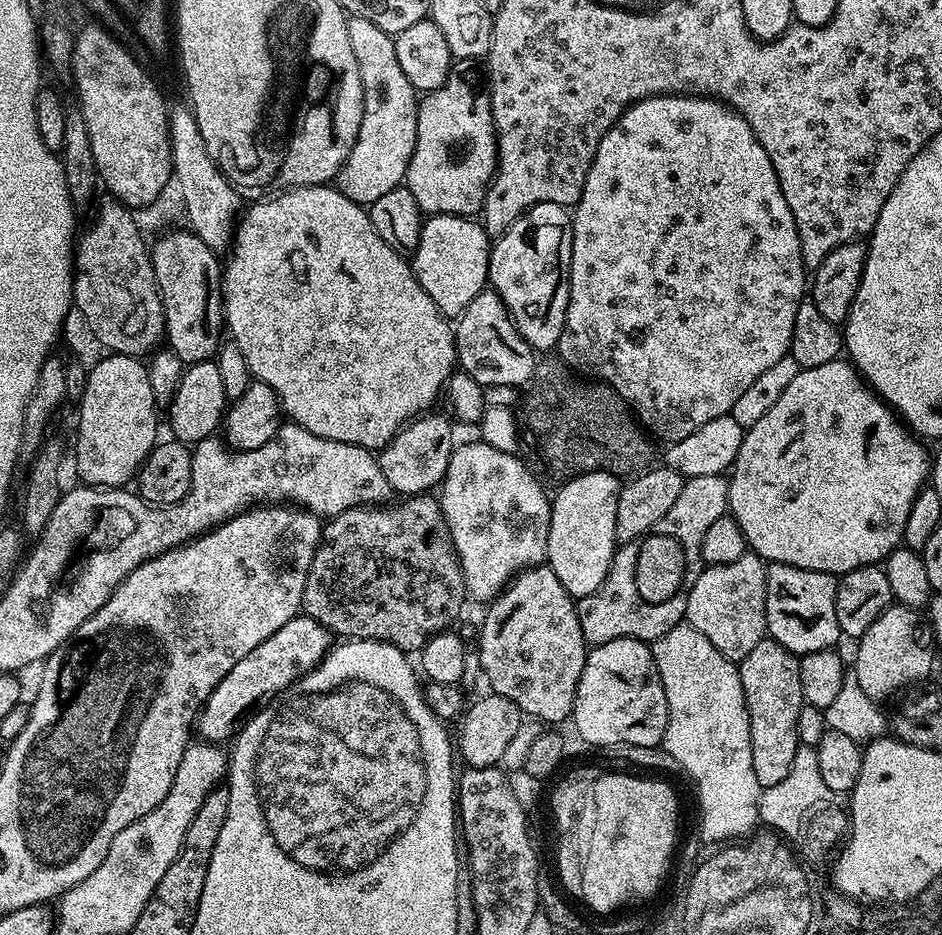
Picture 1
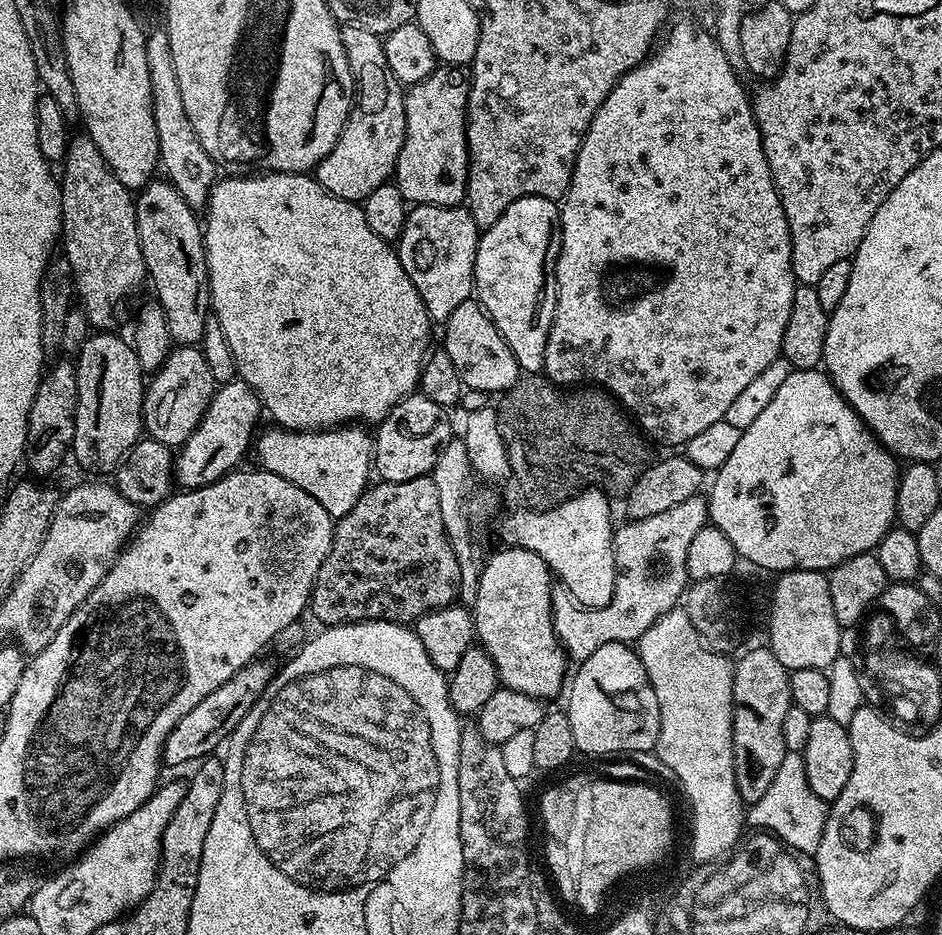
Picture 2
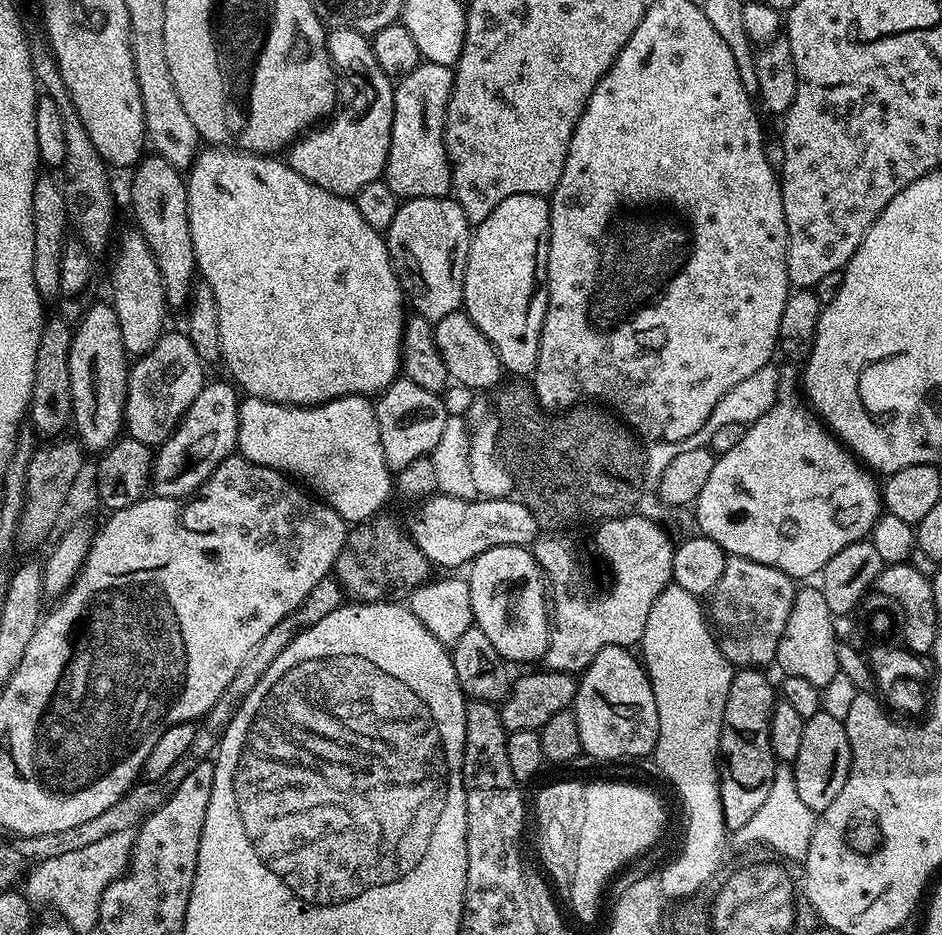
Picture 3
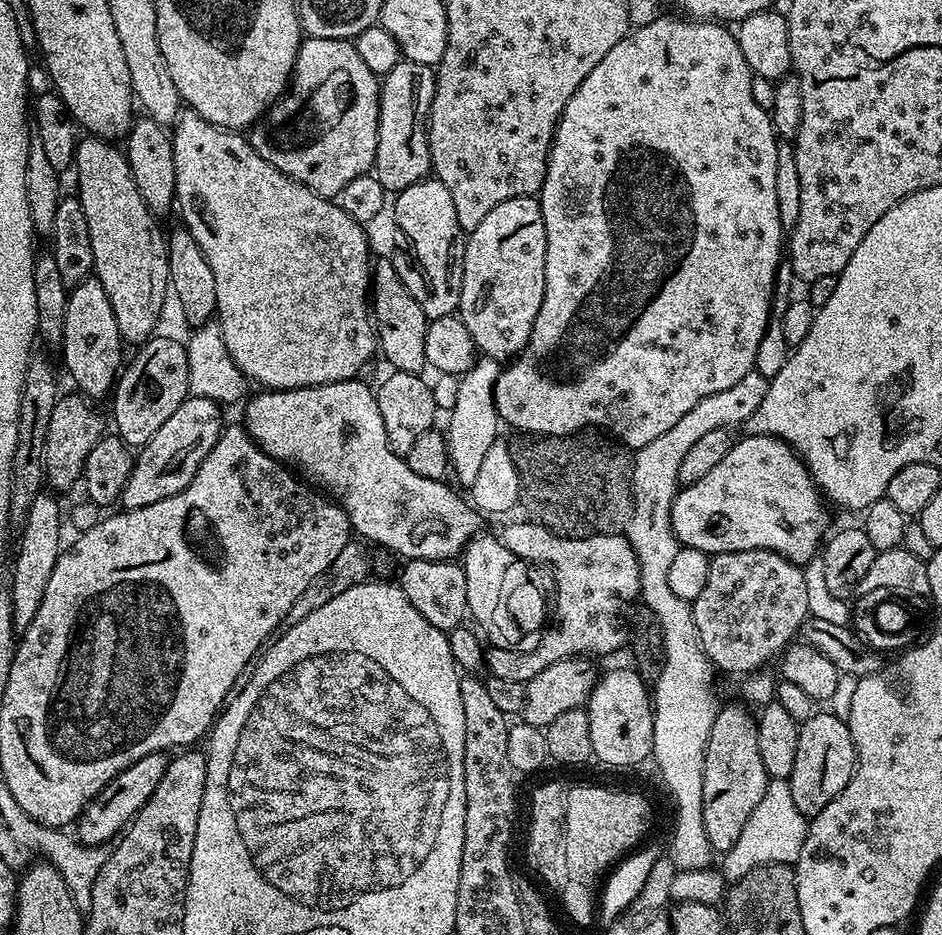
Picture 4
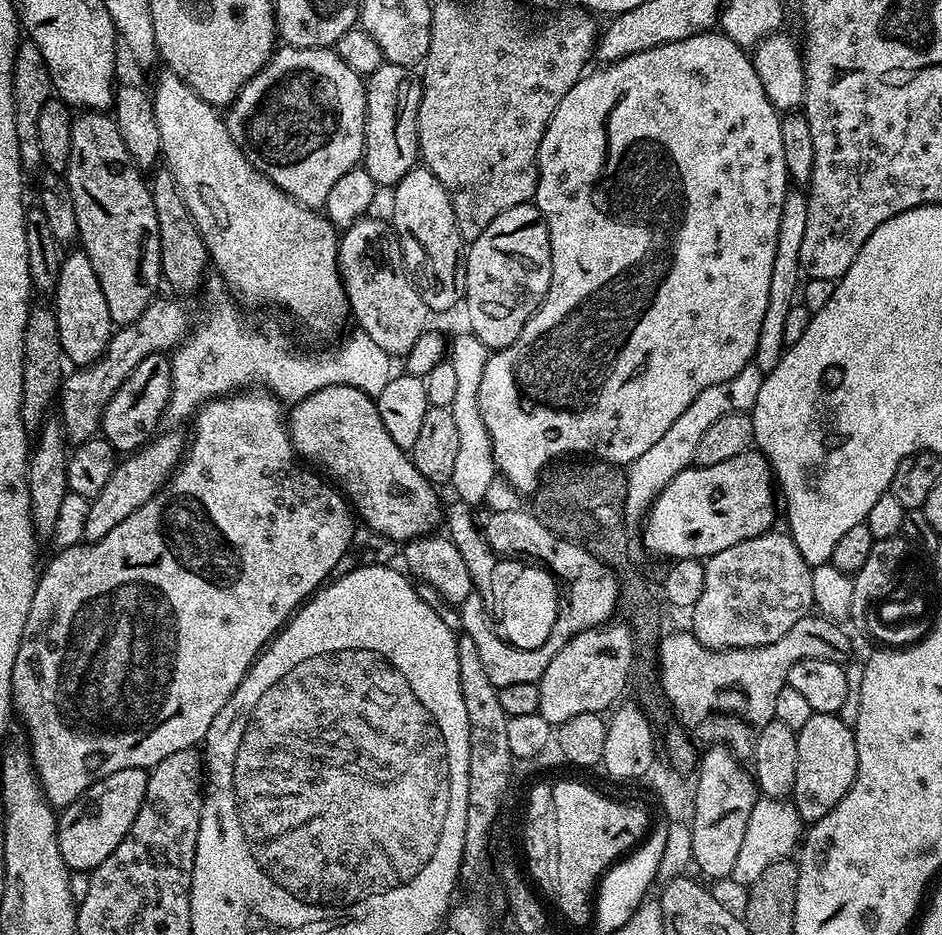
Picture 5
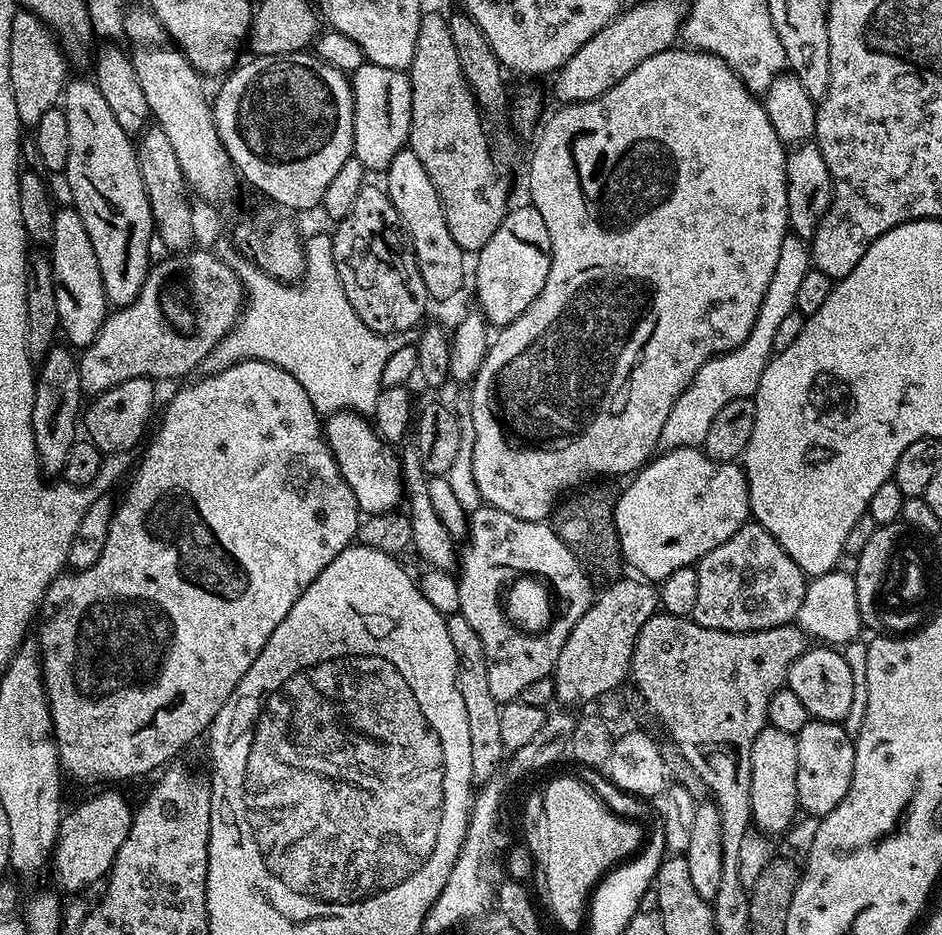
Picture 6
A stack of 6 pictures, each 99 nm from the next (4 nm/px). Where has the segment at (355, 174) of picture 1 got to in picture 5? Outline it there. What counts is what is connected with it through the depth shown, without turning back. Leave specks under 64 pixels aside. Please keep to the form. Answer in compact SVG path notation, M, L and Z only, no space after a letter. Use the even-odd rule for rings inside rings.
M280 46L272 53L272 57L264 63L262 70L254 73L240 88L236 99L232 101L226 112L226 123L234 142L246 154L246 158L261 172L274 186L278 186L290 198L294 198L306 208L323 209L326 202L326 194L334 187L334 182L346 174L346 170L357 167L364 158L364 123L366 122L366 94L365 81L332 48L289 48Z

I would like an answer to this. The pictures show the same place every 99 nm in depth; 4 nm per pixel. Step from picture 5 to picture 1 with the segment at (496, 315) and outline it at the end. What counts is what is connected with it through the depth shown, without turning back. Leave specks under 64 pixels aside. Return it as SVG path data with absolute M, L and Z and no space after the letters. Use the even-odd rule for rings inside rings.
M538 202L526 210L504 233L495 237L488 253L488 284L500 295L514 326L537 353L555 349L566 322L568 309L568 271L572 261L572 212L558 202Z

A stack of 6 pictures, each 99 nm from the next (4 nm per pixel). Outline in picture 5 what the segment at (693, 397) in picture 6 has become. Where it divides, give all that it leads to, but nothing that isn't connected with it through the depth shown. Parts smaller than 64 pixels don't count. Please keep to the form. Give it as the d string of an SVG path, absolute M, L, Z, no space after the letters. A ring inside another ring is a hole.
M754 363L747 364L734 378L726 382L718 382L718 386L706 386L690 406L686 406L686 411L680 415L675 422L670 425L670 430L646 450L646 454L639 456L634 463L627 465L626 475L626 506L624 507L624 523L632 526L639 525L647 517L648 510L655 502L657 494L673 480L679 472L693 467L692 459L694 450L698 446L698 441L702 439L702 434L706 434L706 429L718 422L722 414L731 412L751 413L754 402L758 402L758 390L762 390L762 382L765 373L760 372Z

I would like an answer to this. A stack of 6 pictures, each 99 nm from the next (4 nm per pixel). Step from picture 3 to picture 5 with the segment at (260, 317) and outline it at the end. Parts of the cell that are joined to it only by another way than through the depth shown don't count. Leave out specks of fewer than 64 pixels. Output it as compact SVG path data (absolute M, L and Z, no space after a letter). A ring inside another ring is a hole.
M167 70L161 71L161 73L161 76L156 80L156 89L151 89L150 95L154 106L154 118L158 118L158 134L162 134L162 146L160 147L162 160L163 163L168 163L165 164L167 171L172 173L174 182L180 188L182 198L206 242L209 261L214 265L215 271L220 273L228 284L229 291L244 306L247 306L247 304L277 304L278 307L285 308L294 319L301 320L306 327L313 328L316 332L328 332L331 328L338 327L344 319L347 321L350 316L350 309L348 307L348 295L344 292L344 282L340 275L340 241L337 228L329 222L327 216L321 214L317 209L306 208L294 198L287 196L281 188L274 186L274 182L270 182L270 178L263 176L250 163L246 154L242 154L242 150L234 142L225 117L221 113L220 116L216 113L219 112L217 105L202 99L194 89L186 86L186 82L182 82L182 78L178 78L178 74Z

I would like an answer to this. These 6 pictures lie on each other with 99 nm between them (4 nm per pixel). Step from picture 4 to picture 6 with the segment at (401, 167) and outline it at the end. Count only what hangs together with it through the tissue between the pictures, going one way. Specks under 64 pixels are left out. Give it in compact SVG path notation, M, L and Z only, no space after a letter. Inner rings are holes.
M365 63L350 73L354 138L352 155L362 162L365 173L387 173L390 162L407 145L412 117L412 87L403 68Z

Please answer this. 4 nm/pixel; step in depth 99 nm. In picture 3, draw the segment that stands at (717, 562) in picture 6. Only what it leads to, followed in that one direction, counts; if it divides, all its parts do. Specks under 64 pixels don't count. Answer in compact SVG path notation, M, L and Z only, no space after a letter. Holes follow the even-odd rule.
M741 556L728 557L726 568L723 570L715 590L708 598L709 621L724 657L738 668L766 668L768 664L770 666L775 661L778 642L781 640L782 631L785 630L797 591L793 577L784 574L782 570L752 562Z

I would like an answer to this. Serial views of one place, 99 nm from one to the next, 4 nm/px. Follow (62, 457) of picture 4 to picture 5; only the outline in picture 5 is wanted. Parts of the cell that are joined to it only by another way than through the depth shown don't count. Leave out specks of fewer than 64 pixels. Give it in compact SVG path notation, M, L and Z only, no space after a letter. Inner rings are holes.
M153 299L150 306L134 322L117 327L113 331L108 348L98 357L95 364L77 367L69 371L60 385L58 400L58 419L64 425L65 437L73 445L81 444L95 437L101 431L104 411L114 398L118 386L134 374L134 366L142 358L157 354L168 354L180 347L188 339L188 312L176 300Z

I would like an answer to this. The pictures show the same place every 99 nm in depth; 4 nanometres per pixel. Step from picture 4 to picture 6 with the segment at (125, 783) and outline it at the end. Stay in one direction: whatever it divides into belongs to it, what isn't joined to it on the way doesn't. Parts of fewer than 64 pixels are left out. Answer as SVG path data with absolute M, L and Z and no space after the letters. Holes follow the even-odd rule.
M100 792L82 801L77 808L69 812L67 809L61 815L56 847L50 857L55 887L65 888L66 893L73 894L83 893L91 884L99 885L112 869L122 842L126 842L126 834L130 834L133 815L133 805L128 805L127 798L120 792Z

